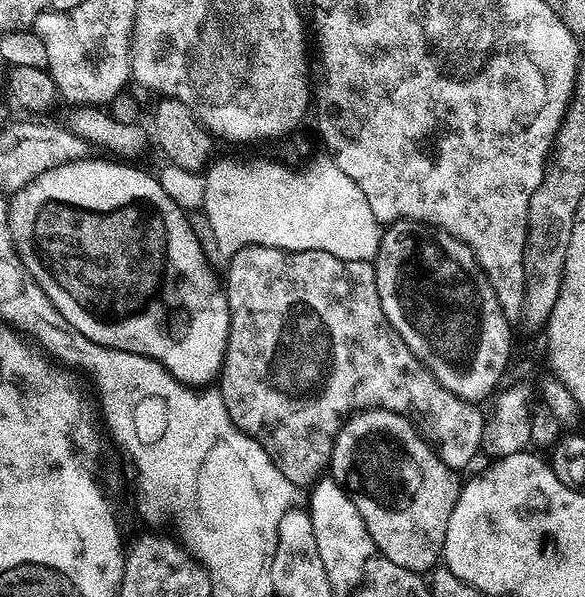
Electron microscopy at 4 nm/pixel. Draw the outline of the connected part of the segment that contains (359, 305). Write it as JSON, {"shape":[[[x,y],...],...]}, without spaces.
{"shape":[[[245,247],[235,252],[228,263],[229,276],[224,276],[223,286],[229,302],[229,344],[225,350],[225,365],[219,376],[219,392],[231,421],[269,454],[271,461],[280,469],[282,479],[287,480],[294,488],[308,488],[322,474],[321,467],[326,468],[330,464],[333,457],[333,436],[337,433],[339,420],[354,408],[376,407],[382,411],[394,411],[404,419],[410,419],[421,436],[433,446],[437,456],[454,469],[467,466],[476,457],[477,450],[482,450],[486,416],[481,416],[481,411],[477,408],[480,406],[476,402],[460,399],[455,393],[448,391],[405,344],[403,337],[399,337],[397,330],[388,323],[377,288],[377,269],[372,262],[347,261],[332,256],[331,253],[319,251],[295,252],[284,251],[283,248]]]}

